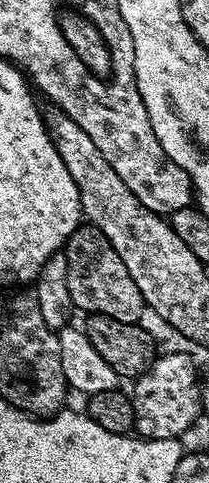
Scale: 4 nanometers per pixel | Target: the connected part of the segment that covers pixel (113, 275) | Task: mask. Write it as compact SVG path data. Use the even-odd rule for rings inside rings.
M80 225L64 248L67 259L67 285L73 306L82 313L107 315L116 321L138 323L141 320L144 304L140 289L136 289L136 281L132 273L128 273L124 261L120 261L120 253L112 249L108 237L100 233L100 229L89 225Z

